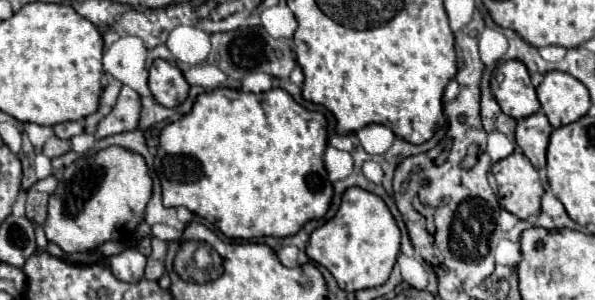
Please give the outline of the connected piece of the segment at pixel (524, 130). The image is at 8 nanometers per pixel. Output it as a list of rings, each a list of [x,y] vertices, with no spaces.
[[[543,112],[531,114],[517,124],[517,144],[535,168],[545,166],[545,152],[553,128]]]

